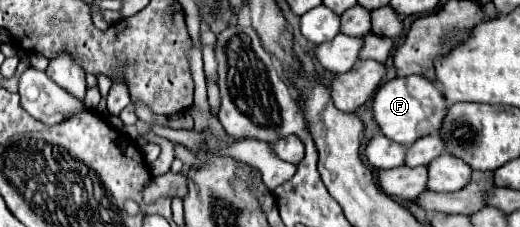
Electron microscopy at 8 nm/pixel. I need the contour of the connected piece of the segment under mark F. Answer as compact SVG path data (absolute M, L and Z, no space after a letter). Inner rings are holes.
M424 76L394 78L378 88L374 94L374 120L382 134L398 144L412 146L416 138L436 134L448 114L448 102L444 92Z

